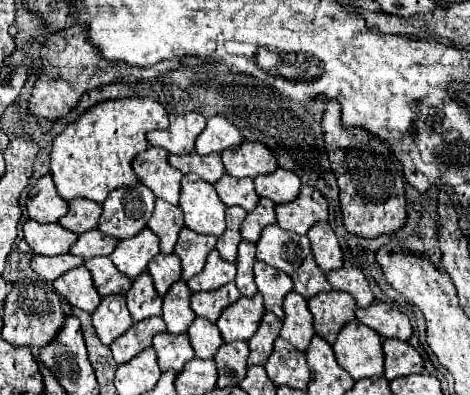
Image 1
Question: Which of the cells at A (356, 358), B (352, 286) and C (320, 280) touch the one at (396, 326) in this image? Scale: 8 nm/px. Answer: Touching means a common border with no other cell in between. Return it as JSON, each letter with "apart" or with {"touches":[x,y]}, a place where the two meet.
{"A":{"touches":[369,327]},"B":{"touches":[367,306]},"C":"apart"}

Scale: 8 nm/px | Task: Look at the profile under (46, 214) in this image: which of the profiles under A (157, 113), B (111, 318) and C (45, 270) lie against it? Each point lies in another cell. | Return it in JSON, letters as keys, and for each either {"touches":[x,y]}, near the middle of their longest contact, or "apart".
{"A":{"touches":[56,189]},"B":"apart","C":"apart"}

